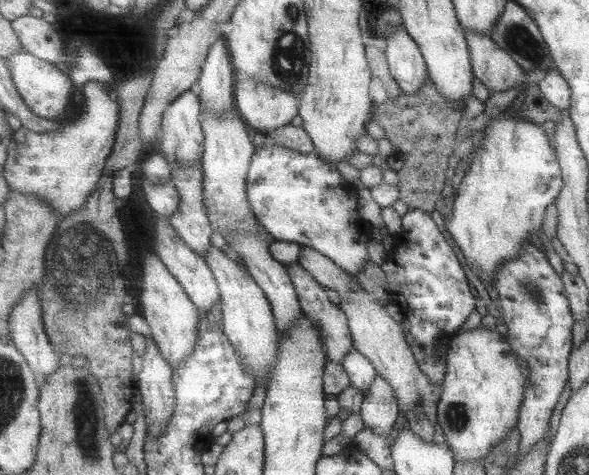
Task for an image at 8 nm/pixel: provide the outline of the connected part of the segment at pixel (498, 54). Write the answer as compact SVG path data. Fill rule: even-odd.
M464 30L473 76L486 87L489 94L518 89L526 83L527 75L512 57L489 36Z

